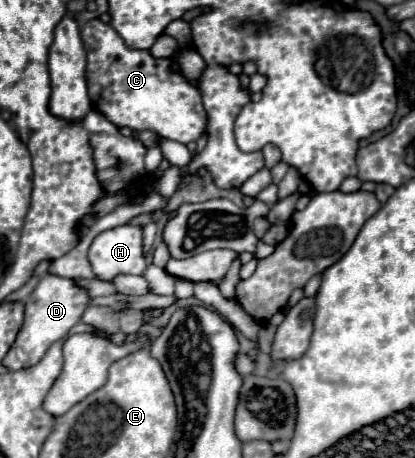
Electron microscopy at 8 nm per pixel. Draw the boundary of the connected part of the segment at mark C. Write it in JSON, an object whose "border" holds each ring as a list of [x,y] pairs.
{"border":[[[91,20],[81,28],[81,38],[87,50],[87,86],[89,96],[97,112],[101,112],[115,126],[127,126],[131,130],[153,130],[167,140],[189,144],[199,140],[207,132],[207,112],[201,104],[201,96],[193,84],[185,80],[183,74],[171,72],[167,58],[155,60],[149,50],[129,50],[119,34],[101,20]]]}

